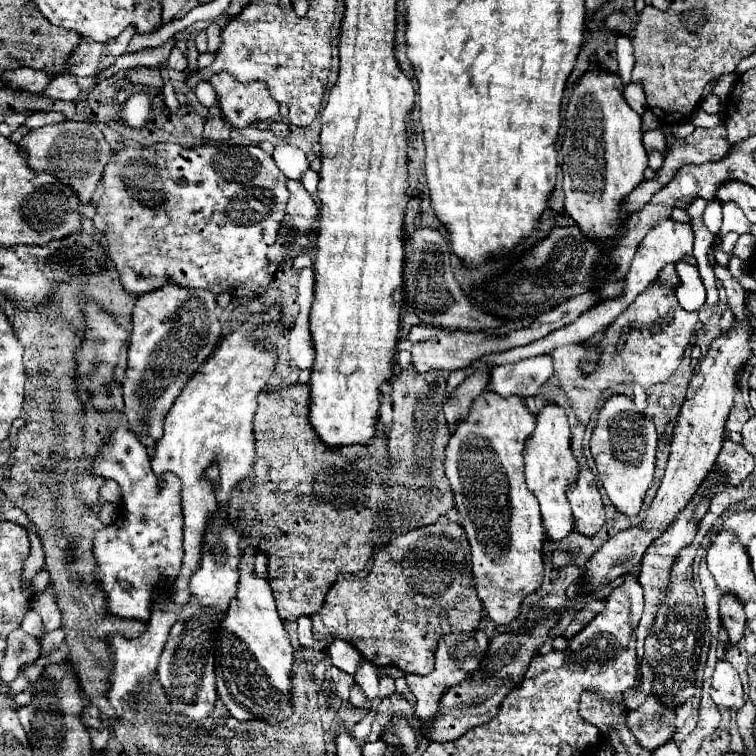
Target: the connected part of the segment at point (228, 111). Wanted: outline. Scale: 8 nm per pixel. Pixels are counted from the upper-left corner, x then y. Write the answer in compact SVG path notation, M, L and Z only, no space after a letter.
M217 72L209 78L213 84L225 118L237 126L247 128L255 120L267 120L279 114L279 104L271 98L265 82L239 82L229 72Z

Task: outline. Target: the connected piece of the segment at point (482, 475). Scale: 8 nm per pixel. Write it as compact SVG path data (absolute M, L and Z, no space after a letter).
M485 390L473 402L469 418L457 424L445 456L445 474L471 544L473 588L497 626L509 626L519 616L525 596L541 588L545 576L545 530L539 504L525 486L523 458L525 442L535 424L523 398L501 398Z

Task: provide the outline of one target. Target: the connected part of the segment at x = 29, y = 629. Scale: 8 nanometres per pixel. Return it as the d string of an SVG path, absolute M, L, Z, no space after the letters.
M29 610L29 612L27 612L25 620L21 622L21 628L23 628L25 634L35 636L35 638L41 638L43 632L45 632L45 630L43 630L43 624L41 624L41 616L39 616L35 610Z

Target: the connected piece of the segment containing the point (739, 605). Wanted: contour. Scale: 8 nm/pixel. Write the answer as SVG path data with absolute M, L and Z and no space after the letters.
M729 594L721 596L721 624L729 632L729 640L735 644L743 636L745 628L745 610L743 602L737 602L737 598L729 598Z

